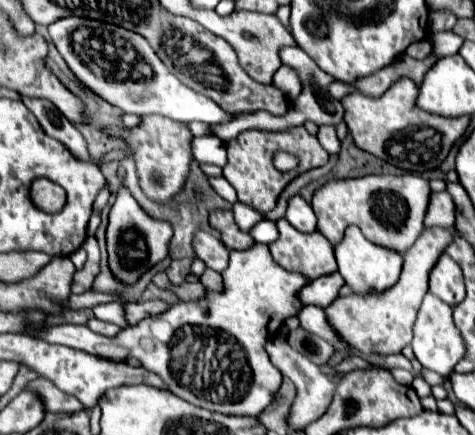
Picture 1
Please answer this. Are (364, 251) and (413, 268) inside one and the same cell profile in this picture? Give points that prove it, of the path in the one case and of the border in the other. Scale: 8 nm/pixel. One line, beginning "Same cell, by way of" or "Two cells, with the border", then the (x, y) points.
Two cells, with the border (353, 293), (357, 295), (366, 295), (371, 293), (385, 292), (388, 288), (391, 288), (399, 280), (400, 272), (403, 266), (403, 253)

